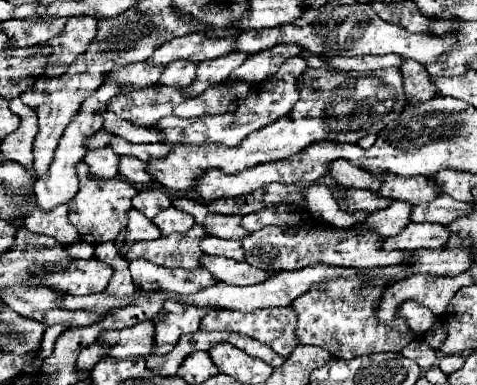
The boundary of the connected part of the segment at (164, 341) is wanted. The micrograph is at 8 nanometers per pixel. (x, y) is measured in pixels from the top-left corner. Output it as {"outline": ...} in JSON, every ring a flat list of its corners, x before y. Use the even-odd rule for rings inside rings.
{"outline":[[169,299,163,305,163,311,153,319,155,323,155,353,169,353,171,345,183,333,195,333,199,329,199,321,209,311,221,311,219,307,195,307]]}

